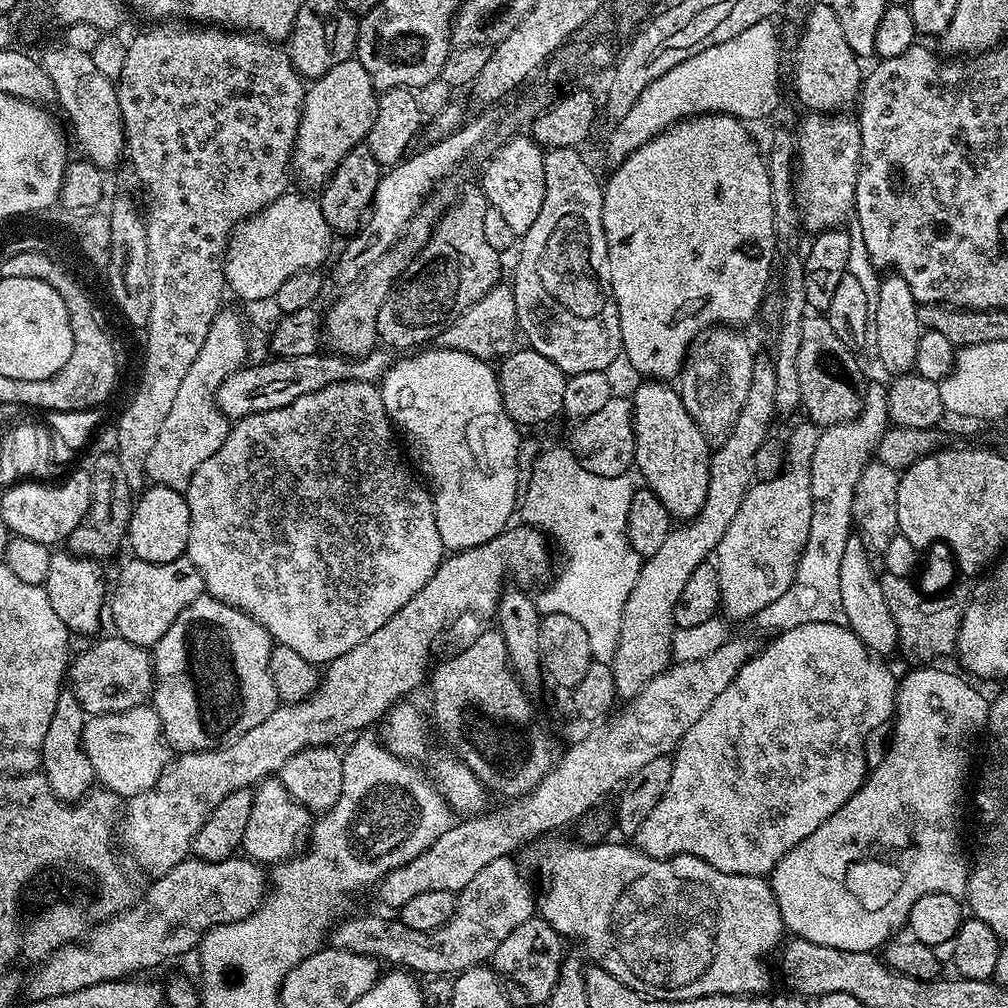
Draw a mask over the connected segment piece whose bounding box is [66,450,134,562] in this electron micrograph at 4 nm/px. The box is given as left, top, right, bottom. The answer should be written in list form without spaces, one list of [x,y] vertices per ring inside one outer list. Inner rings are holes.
[[[108,450],[104,452],[90,467],[90,475],[92,478],[92,493],[90,494],[90,506],[86,510],[86,514],[82,518],[82,522],[78,522],[78,526],[74,526],[74,530],[68,535],[66,541],[67,551],[73,552],[75,556],[89,556],[97,562],[105,562],[116,551],[119,550],[120,544],[125,543],[128,534],[128,523],[132,517],[132,506],[134,503],[134,490],[130,486],[130,482],[126,482],[126,473],[122,471],[122,462],[118,462],[115,451]]]

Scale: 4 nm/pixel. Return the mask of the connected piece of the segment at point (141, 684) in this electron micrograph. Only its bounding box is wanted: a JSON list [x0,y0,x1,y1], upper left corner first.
[66,634,154,716]

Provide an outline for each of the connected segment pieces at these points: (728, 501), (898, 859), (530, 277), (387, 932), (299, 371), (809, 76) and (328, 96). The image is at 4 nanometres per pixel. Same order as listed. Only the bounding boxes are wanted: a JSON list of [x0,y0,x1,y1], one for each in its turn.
[[610,355,777,702],[770,666,989,952],[510,148,624,376],[330,856,538,974],[216,350,390,422],[796,3,862,114],[291,59,378,185]]

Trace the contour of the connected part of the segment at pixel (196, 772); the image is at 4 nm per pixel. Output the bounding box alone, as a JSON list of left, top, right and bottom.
[118,527,553,874]

